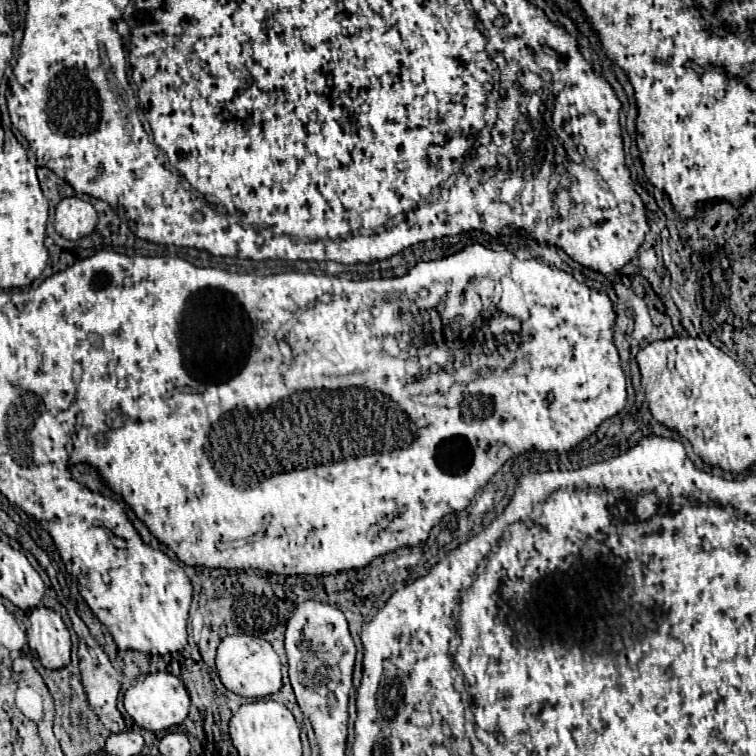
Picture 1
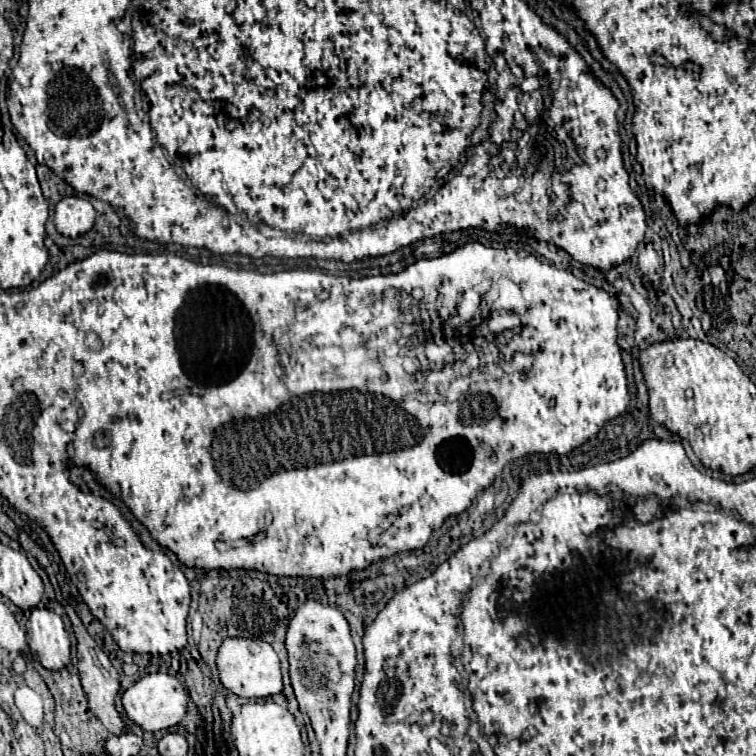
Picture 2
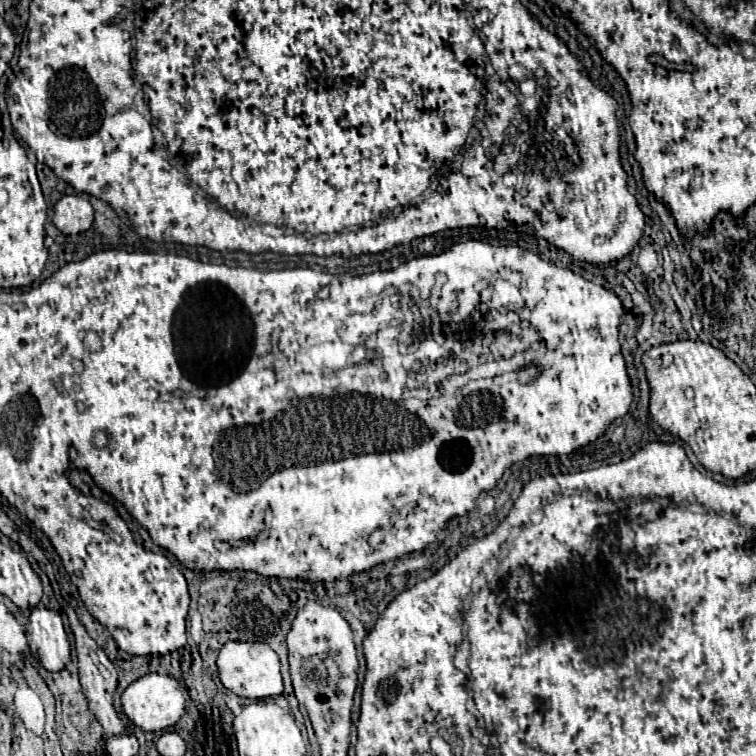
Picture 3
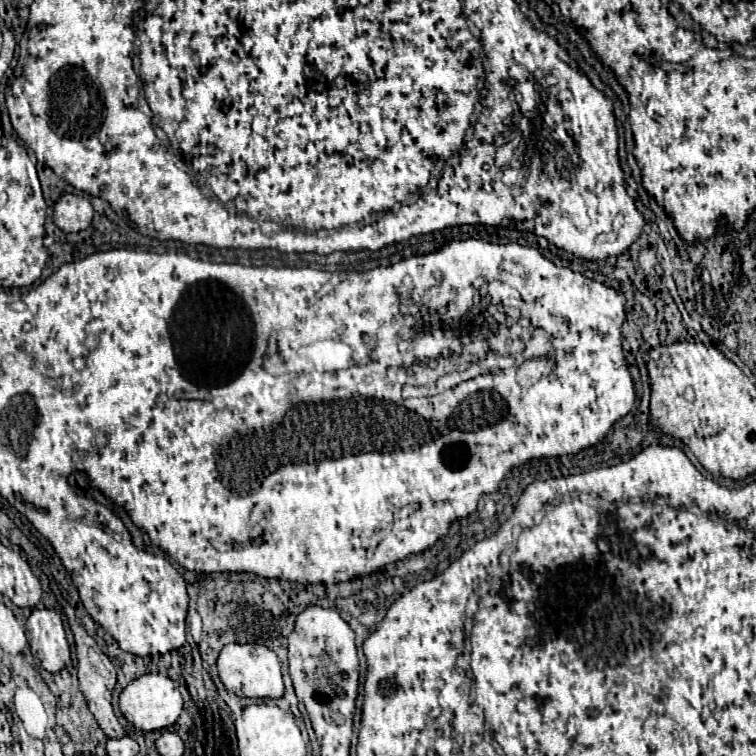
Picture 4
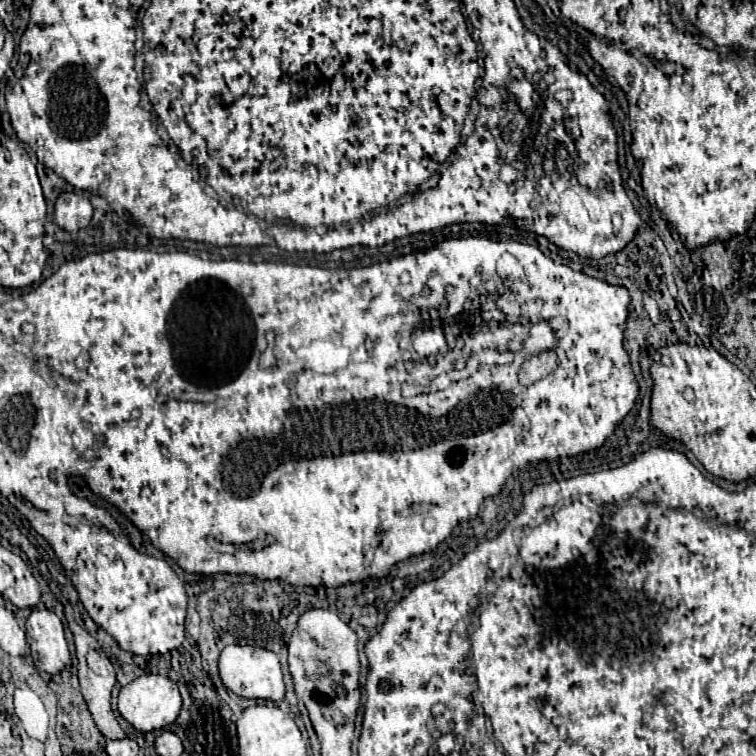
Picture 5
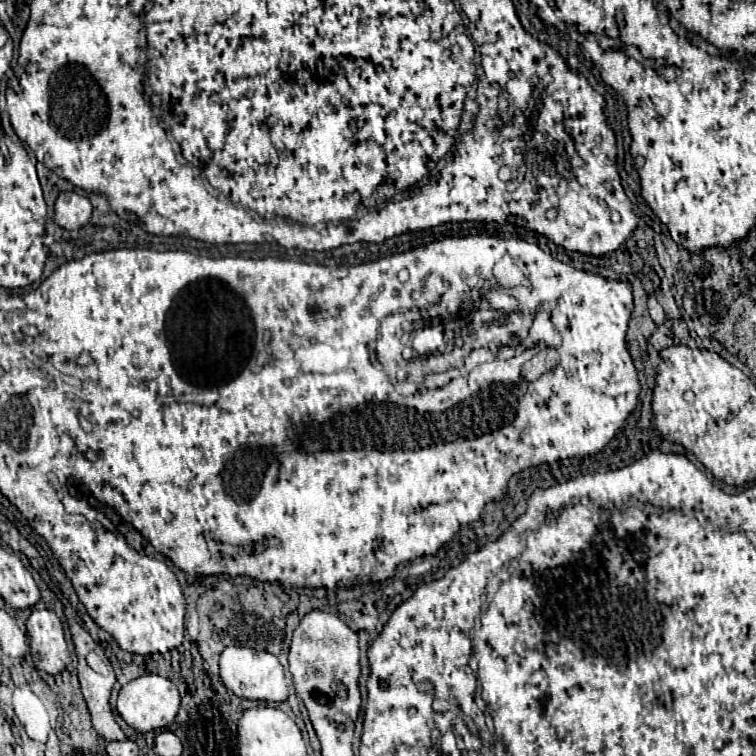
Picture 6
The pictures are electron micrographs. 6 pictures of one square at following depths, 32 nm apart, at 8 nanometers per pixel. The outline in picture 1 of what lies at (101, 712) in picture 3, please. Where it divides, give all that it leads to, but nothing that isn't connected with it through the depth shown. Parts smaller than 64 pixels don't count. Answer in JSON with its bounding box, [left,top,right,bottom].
[72,616,124,734]

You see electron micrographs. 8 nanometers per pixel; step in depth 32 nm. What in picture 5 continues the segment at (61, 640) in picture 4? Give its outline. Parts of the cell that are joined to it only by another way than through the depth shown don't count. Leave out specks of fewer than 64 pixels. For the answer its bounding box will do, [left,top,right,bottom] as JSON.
[25,608,70,674]

